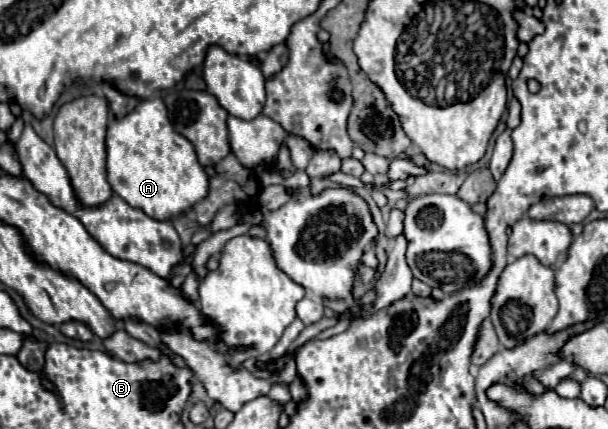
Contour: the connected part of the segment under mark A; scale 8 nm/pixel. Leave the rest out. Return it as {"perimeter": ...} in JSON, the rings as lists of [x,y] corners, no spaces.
{"perimeter":[[[161,97],[139,101],[129,115],[109,121],[107,179],[119,197],[157,221],[169,221],[191,211],[209,191],[209,177],[199,165],[195,149],[171,127]]]}

